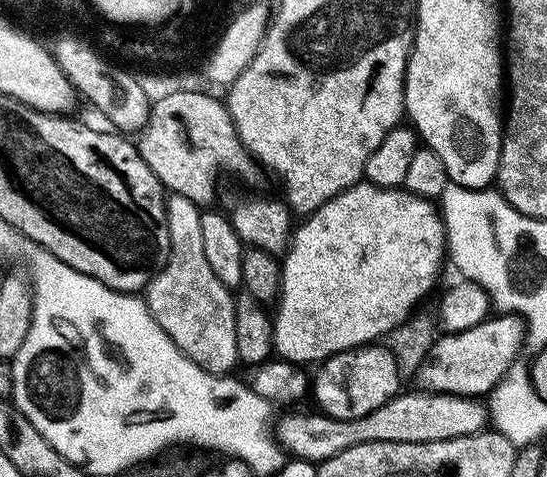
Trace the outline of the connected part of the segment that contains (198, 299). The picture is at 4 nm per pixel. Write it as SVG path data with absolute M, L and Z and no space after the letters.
M170 193L165 204L165 226L169 229L169 258L156 276L149 281L143 291L145 303L149 305L149 314L163 328L163 332L187 355L191 361L203 369L217 375L228 375L239 359L235 348L235 301L230 287L224 286L211 272L211 264L207 264L207 256L203 253L203 235L199 220L202 211L197 202L187 200L183 196Z

